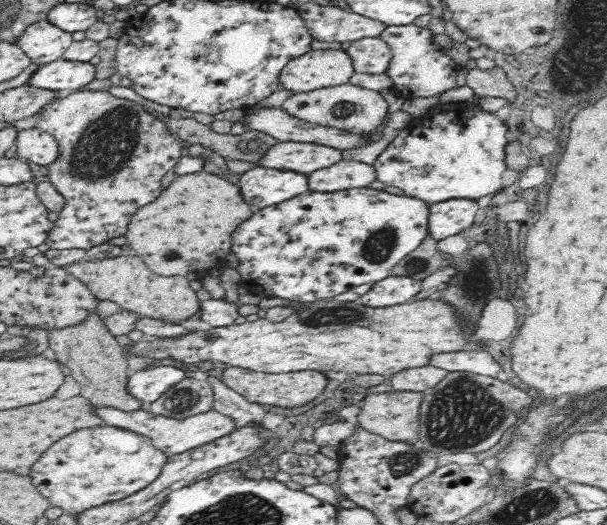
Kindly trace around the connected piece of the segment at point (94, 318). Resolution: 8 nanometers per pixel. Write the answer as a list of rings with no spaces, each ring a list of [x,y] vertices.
[[[90,312],[82,321],[71,326],[49,330],[49,347],[56,354],[56,360],[66,365],[72,377],[80,386],[79,394],[90,400],[96,407],[116,408],[126,413],[142,410],[143,401],[128,392],[127,359],[121,352],[121,346],[110,333],[104,320],[97,312]]]

